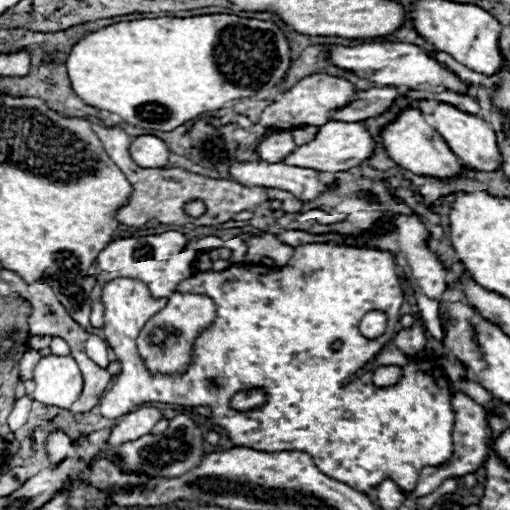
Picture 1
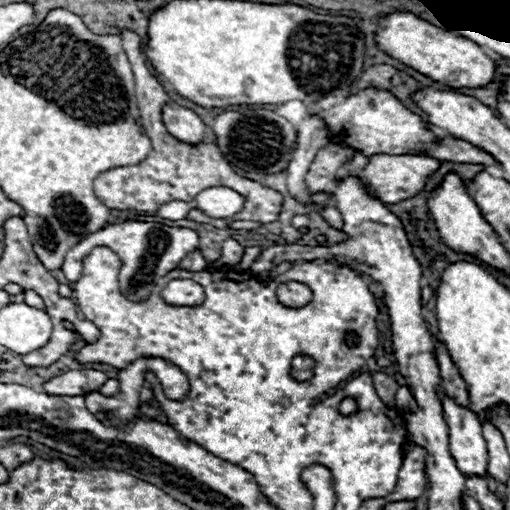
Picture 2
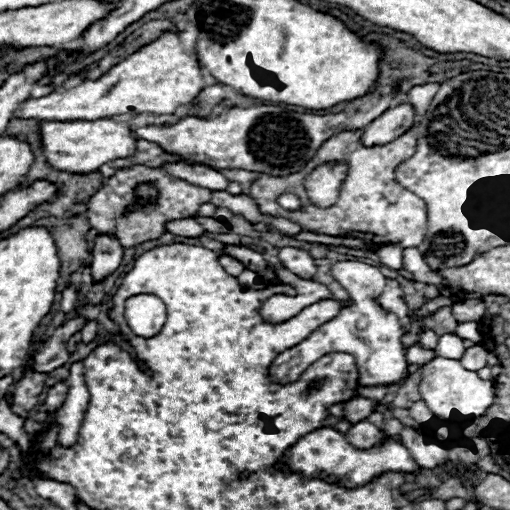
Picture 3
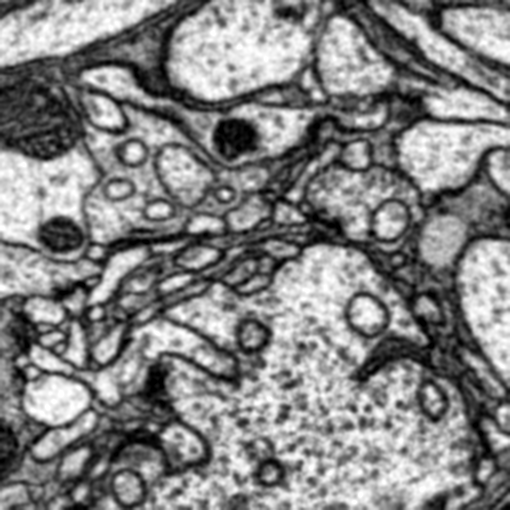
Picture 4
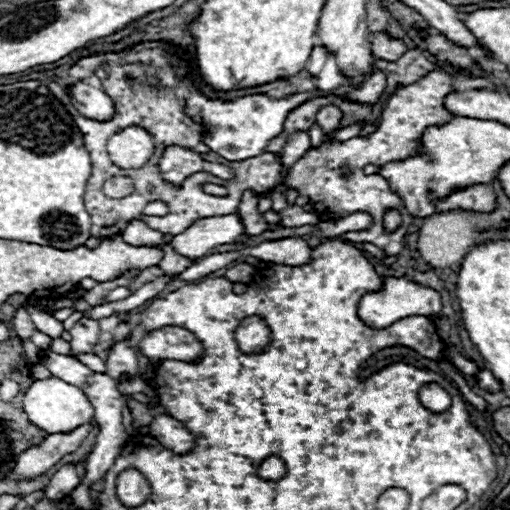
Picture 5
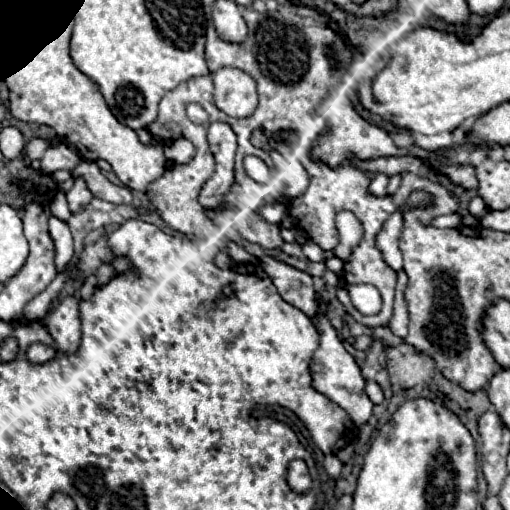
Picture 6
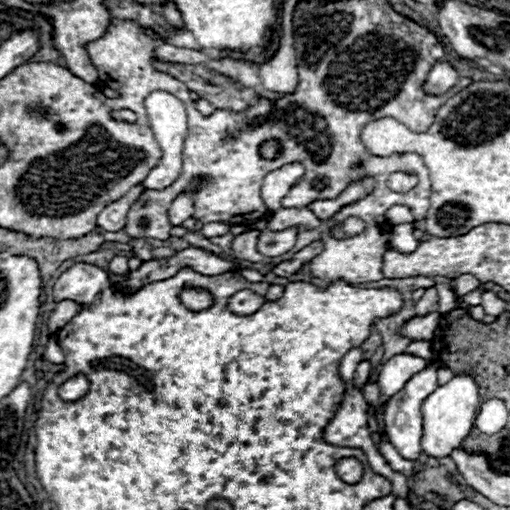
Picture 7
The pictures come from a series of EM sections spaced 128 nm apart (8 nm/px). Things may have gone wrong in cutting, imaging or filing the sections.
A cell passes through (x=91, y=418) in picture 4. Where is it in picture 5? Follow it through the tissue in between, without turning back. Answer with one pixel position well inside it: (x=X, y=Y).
(x=35, y=463)

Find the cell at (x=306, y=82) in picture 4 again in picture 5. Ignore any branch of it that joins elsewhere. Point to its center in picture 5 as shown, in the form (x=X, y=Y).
(x=319, y=55)

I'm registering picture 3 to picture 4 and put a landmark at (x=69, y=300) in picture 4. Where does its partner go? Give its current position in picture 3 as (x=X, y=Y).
(x=440, y=300)

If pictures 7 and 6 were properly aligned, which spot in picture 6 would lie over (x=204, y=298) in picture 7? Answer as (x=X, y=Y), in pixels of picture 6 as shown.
(x=266, y=312)

